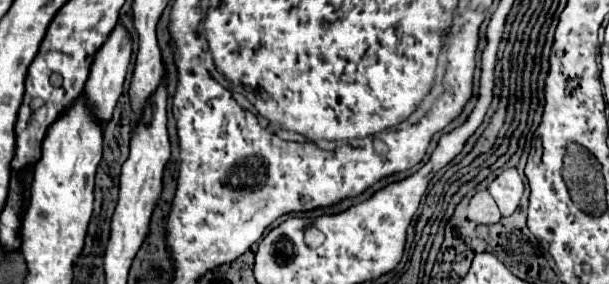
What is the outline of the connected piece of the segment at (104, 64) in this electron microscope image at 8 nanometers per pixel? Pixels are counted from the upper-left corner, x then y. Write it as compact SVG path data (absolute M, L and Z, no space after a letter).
M119 22L113 32L109 34L109 38L105 40L105 46L101 46L95 54L95 60L91 64L91 74L89 80L85 84L85 94L89 94L89 102L93 102L93 106L97 106L97 110L101 108L101 118L105 118L105 124L109 122L113 108L117 104L117 98L123 92L123 82L125 82L125 74L131 62L131 54L133 54L133 38L127 32L125 24Z

